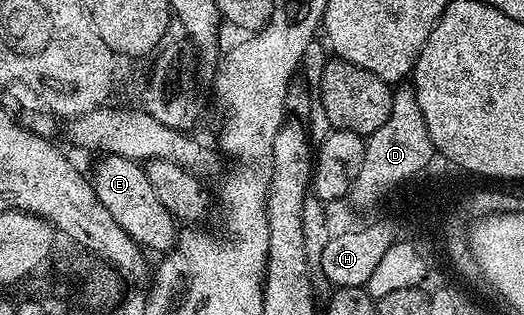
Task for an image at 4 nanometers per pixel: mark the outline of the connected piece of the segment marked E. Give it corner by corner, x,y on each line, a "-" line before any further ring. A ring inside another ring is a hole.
109,154
100,157
95,166
93,185
97,192
97,200
105,204
105,208
129,232
134,242
138,242
144,251
159,250
166,252
174,247
177,237
177,221
165,206
161,204
154,188
149,184
144,167
134,158

